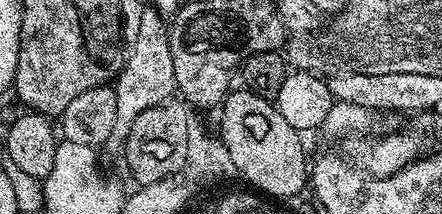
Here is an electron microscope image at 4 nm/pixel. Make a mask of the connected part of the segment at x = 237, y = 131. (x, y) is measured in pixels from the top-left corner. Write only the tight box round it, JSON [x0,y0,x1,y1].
[219,87,310,198]

